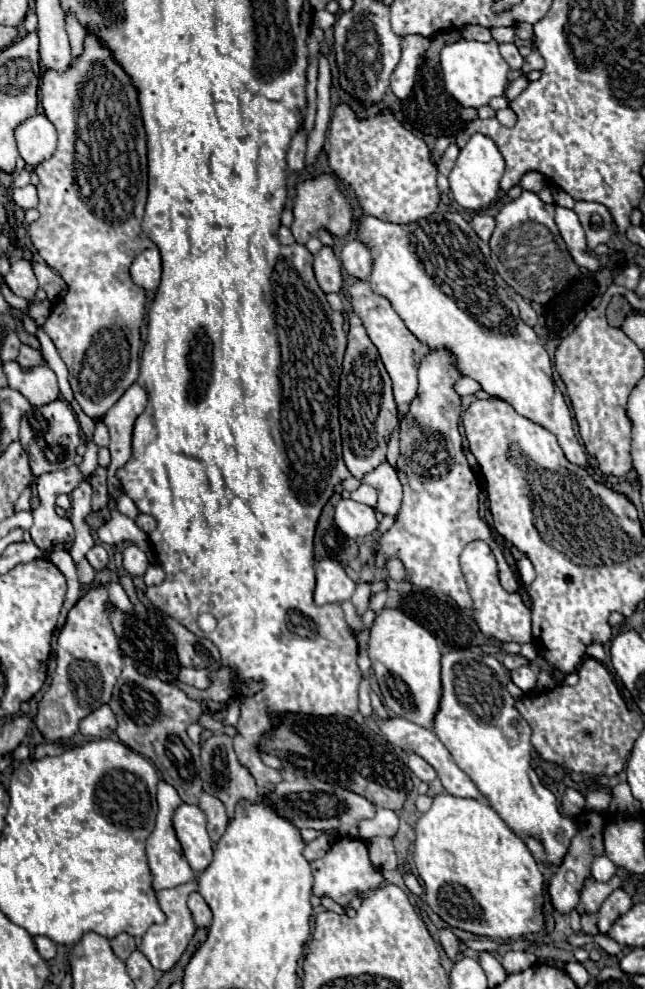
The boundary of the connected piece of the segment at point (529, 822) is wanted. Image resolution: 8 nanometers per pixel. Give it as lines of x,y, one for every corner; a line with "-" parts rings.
469,648
443,654
443,696
433,718
433,732
507,826
521,838
537,836
545,846
549,862
561,862
577,832
577,824
557,812
553,792
541,784
531,766
531,728
519,716
515,700
505,688
507,682
509,670
495,656
477,654

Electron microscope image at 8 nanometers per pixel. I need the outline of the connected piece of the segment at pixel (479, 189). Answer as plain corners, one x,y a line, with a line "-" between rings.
483,134
471,136
467,146
461,148
455,168
449,174
449,190
455,198
455,202
471,212
479,212
479,210
487,208
499,194
499,180
503,176
503,170
505,170
505,162
503,162
503,156
497,150
495,142

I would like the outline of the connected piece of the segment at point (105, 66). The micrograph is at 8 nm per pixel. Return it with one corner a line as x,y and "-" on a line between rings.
87,32
85,34
85,44
83,44
83,54
77,56
73,60
73,64
67,68
67,72
51,72
51,68
45,70
43,74
43,80
41,80
41,104
43,104
43,110
45,110
45,116
51,120
51,124
57,128
57,134
59,134
59,144
57,144
57,150
55,154
41,162
39,166
35,166
35,174
39,176
39,184
37,184
37,190
39,190
39,206
37,210
41,212
39,220
35,220
31,226
29,226
29,238
33,242
33,246
37,248
39,256
53,268
59,272
59,276
65,280
67,284
67,294
63,296
61,302
53,304
51,308
51,314
49,318
45,320
43,328
47,332
47,336
53,340
61,360
67,364
67,370
69,370
69,384
71,384
71,390
73,390
73,396
75,400
79,402
81,410
89,416
89,418
99,418
103,420
103,416
109,412
109,408
123,396
123,392
133,384
137,382
137,376
139,376
139,346
141,346
141,334
139,334
139,328
141,328
141,322
143,322
143,316
145,316
145,302
147,302
147,296
145,296
145,290
139,288
133,280
131,280
131,274
129,274
129,268
135,260
135,256
139,256
139,252
147,250
147,248
153,248
155,244
141,232
141,220
143,220
143,210
145,210
145,202
147,202
147,138
145,138
145,128
143,128
143,118
141,118
141,108
139,108
139,92
137,92
137,86
133,84
131,76
123,70
123,66
115,60
113,52
99,40
99,36
95,36
93,32

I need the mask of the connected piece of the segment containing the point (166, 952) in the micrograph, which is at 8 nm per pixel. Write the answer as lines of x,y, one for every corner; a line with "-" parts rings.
187,882
187,884
181,884
181,886
175,886
175,888
169,888
169,890
159,890
157,892
157,902
159,902
159,908
165,912
167,920
163,924
153,924
149,926
149,930
145,932
145,936
141,938
141,946
139,946
139,952
143,952
143,956
151,962
151,966
155,970
161,970
161,972
167,972
175,966
175,962
181,958
181,954
185,952
189,940
193,938
195,934
195,924
191,920
191,912
187,908
187,896
191,892
197,890
197,882

